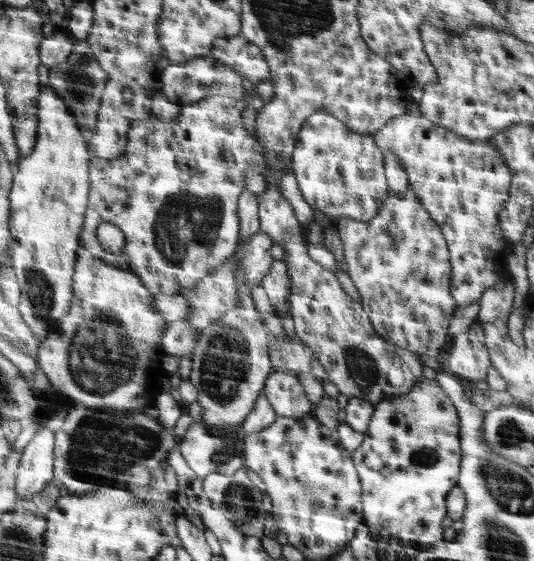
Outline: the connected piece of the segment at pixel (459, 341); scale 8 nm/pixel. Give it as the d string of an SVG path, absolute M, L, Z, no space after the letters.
M473 322L465 333L453 337L449 347L449 371L467 384L488 377L492 368L484 327Z

